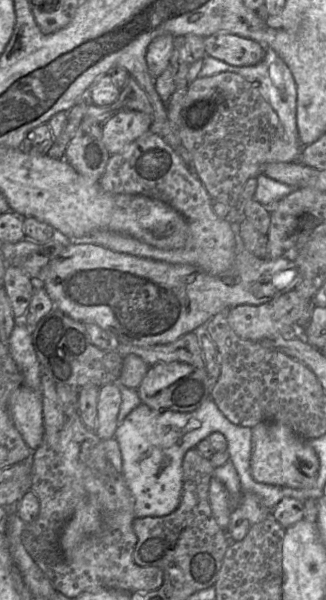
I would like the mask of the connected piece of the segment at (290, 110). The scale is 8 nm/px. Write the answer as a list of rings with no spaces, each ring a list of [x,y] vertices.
[[[266,48],[265,55],[259,63],[242,67],[229,65],[224,61],[205,55],[203,57],[203,66],[198,73],[198,78],[213,76],[225,71],[237,73],[247,81],[256,84],[262,96],[272,106],[272,108],[278,115],[279,120],[290,139],[296,139],[299,141],[296,120],[296,83],[288,66],[283,62],[283,60],[273,49]]]

